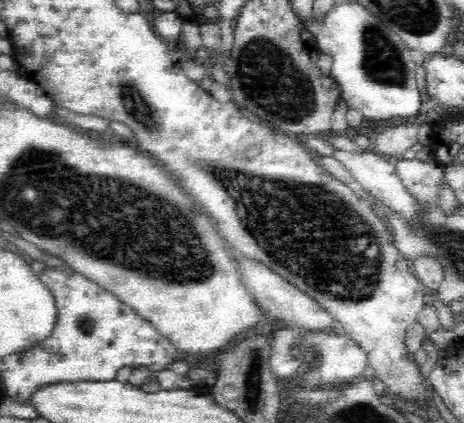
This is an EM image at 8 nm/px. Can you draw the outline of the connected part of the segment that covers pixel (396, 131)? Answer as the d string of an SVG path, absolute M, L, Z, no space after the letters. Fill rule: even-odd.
M398 125L378 135L375 146L371 149L378 156L388 160L389 158L404 159L404 153L408 152L417 143L418 125Z

